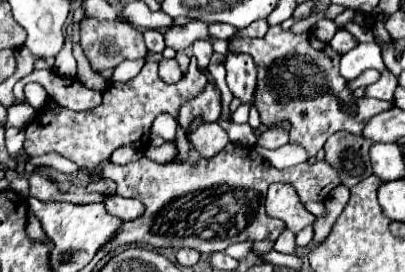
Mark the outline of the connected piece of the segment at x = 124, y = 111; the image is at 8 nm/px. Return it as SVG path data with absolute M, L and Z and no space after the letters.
M190 58L189 70L177 84L163 84L157 76L157 62L145 62L141 72L129 82L113 82L109 90L103 92L103 102L93 110L73 112L63 108L61 112L39 112L39 116L27 126L23 150L27 156L43 156L47 152L57 152L67 160L75 162L81 170L93 172L101 162L111 158L113 150L121 146L145 150L149 146L153 120L165 112L173 118L179 118L181 106L201 94L205 84L207 76L199 72L195 58Z

